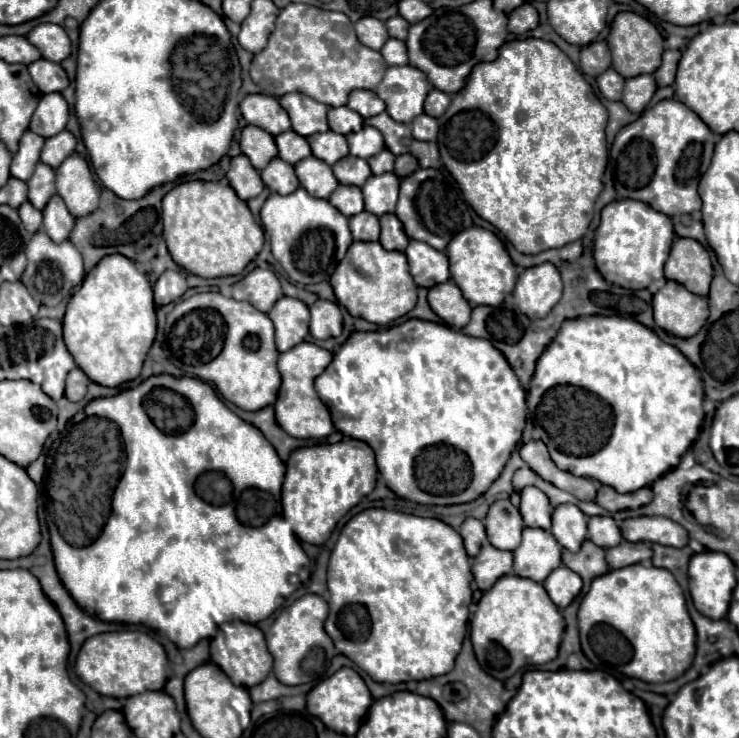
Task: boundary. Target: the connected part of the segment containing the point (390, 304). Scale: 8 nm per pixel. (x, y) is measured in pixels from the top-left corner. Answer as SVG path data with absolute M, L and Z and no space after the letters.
M353 242L337 268L329 284L333 286L337 302L355 318L365 318L373 324L389 324L405 316L417 304L417 286L409 274L403 252L389 252L379 242Z

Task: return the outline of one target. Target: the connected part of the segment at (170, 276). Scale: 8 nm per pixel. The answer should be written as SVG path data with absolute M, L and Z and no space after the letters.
M165 270L159 280L153 286L155 292L155 304L163 306L163 304L171 304L175 300L179 300L187 290L187 282L185 282L185 272L173 272L173 270Z

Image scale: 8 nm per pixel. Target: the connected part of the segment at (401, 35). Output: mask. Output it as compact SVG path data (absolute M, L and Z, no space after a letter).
M393 16L393 18L389 18L385 24L387 24L387 30L389 30L389 36L391 36L391 38L405 40L405 34L407 34L407 28L409 28L409 22L405 22L405 18Z

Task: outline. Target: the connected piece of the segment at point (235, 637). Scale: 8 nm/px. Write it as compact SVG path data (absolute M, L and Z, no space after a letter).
M239 620L225 624L223 628L219 628L219 634L210 640L209 648L211 662L217 664L231 678L235 686L243 686L243 688L257 686L257 682L263 682L271 672L273 658L267 652L263 632L253 624L243 624Z

